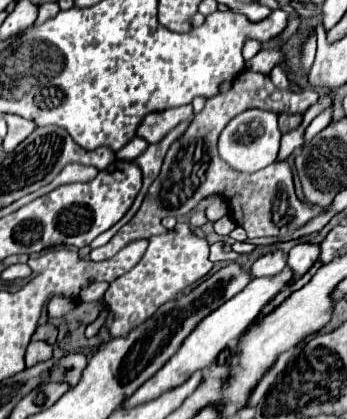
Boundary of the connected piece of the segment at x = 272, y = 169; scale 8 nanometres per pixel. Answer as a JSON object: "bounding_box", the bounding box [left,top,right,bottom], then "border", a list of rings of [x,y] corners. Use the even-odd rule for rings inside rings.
{"bounding_box":[90,72,324,262],"border":[[[242,72],[234,80],[234,84],[228,92],[212,96],[206,102],[206,106],[202,108],[202,112],[198,112],[194,116],[194,120],[190,122],[190,126],[182,134],[182,138],[170,146],[170,150],[164,158],[162,172],[152,182],[136,216],[126,226],[122,226],[104,248],[92,250],[90,260],[94,260],[94,262],[108,260],[132,240],[152,238],[156,234],[166,232],[166,228],[160,224],[164,216],[180,218],[190,208],[194,208],[204,196],[214,194],[214,192],[222,192],[222,190],[226,192],[228,206],[232,210],[230,212],[232,218],[238,222],[238,226],[242,226],[246,230],[250,240],[262,238],[262,236],[282,236],[282,234],[288,234],[288,232],[302,228],[314,216],[322,214],[324,208],[310,204],[306,200],[300,200],[296,196],[290,166],[286,162],[274,162],[274,164],[258,170],[256,174],[250,174],[250,176],[240,174],[240,172],[228,168],[220,160],[218,150],[216,150],[216,142],[218,142],[218,136],[220,136],[222,128],[226,126],[226,122],[230,122],[230,118],[234,118],[236,114],[240,114],[248,108],[266,108],[266,110],[272,110],[276,114],[280,114],[280,112],[304,114],[316,102],[318,102],[318,94],[312,88],[304,88],[302,92],[286,92],[286,90],[278,90],[266,74]],[[244,82],[248,82],[248,84],[244,86]],[[274,200],[276,200],[276,208],[274,208]]]}

